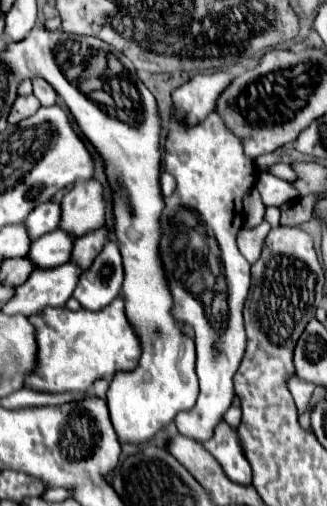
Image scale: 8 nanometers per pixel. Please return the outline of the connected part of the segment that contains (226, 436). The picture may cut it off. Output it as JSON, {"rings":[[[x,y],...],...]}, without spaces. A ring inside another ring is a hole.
{"rings":[[[221,422],[215,428],[215,434],[211,440],[207,440],[203,444],[223,466],[225,474],[243,486],[251,486],[253,484],[253,474],[251,474],[251,466],[249,462],[243,458],[243,452],[239,448],[239,440],[237,440],[237,432],[227,426],[225,422]]]}

